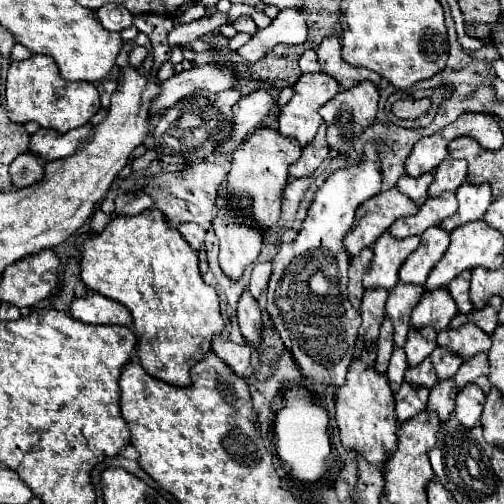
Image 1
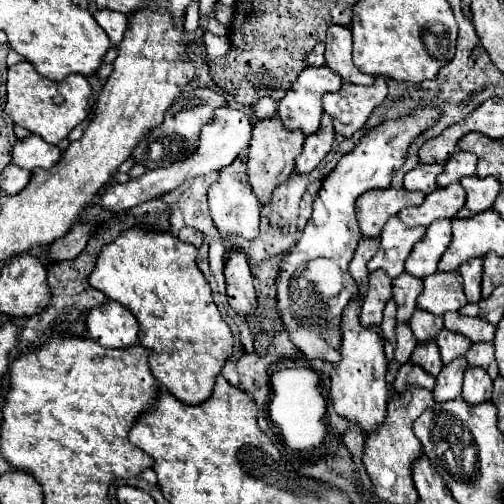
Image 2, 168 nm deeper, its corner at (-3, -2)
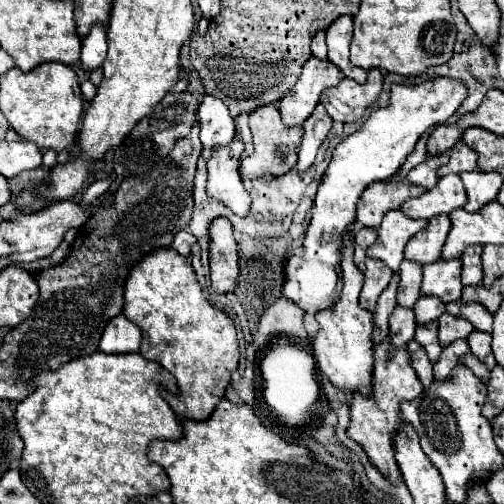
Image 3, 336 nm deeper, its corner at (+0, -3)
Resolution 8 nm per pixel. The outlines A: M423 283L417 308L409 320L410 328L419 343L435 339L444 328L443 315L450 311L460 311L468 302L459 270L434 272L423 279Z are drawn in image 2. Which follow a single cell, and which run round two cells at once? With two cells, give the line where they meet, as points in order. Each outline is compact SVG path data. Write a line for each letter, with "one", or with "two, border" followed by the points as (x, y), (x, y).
A: two, border (417, 308), (426, 309), (442, 316)

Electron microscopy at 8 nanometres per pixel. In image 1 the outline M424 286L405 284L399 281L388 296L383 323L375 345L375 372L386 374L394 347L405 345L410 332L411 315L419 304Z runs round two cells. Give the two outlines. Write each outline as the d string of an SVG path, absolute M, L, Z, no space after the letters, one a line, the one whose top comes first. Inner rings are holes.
M401 281L389 293L385 315L392 322L394 329L394 347L401 348L405 345L410 332L411 315L423 293L426 293L424 286L405 284Z
M384 318L383 323L380 326L380 334L375 345L375 372L378 374L386 374L389 366L389 361L394 349L394 329L392 322L389 319Z

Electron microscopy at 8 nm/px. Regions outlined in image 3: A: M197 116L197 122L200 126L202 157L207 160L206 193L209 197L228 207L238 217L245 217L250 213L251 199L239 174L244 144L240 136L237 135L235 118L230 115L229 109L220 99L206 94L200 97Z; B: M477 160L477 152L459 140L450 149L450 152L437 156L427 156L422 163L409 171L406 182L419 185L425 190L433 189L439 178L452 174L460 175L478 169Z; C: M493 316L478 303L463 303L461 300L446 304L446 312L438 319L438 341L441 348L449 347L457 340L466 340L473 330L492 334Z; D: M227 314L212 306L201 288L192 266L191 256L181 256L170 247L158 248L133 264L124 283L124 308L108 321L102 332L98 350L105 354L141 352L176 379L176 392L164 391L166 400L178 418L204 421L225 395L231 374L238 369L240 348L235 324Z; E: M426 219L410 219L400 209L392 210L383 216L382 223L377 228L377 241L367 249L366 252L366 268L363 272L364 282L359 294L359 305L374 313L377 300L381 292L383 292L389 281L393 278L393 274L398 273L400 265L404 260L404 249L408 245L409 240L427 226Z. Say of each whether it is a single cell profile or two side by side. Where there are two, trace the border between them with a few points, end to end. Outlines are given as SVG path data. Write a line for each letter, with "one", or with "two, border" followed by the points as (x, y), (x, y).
A: two, border (236, 134), (228, 144), (217, 146), (209, 154), (207, 160)
B: two, border (448, 152), (448, 161), (436, 172), (439, 177)
C: two, border (446, 312), (448, 311), (454, 316), (464, 318), (474, 329)
D: two, border (122, 314), (141, 332), (140, 351)
E: two, border (366, 258), (381, 260), (394, 273)

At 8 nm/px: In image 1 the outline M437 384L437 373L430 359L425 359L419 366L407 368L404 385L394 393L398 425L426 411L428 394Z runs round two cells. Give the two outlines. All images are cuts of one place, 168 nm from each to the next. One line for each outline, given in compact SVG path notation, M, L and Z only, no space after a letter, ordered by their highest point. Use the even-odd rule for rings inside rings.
M425 359L419 366L408 367L405 371L404 381L407 381L414 389L427 388L430 391L438 384L437 373L435 373L430 359Z
M404 381L401 389L394 393L398 425L426 411L428 394L430 394L430 390L427 388L414 389L407 381Z

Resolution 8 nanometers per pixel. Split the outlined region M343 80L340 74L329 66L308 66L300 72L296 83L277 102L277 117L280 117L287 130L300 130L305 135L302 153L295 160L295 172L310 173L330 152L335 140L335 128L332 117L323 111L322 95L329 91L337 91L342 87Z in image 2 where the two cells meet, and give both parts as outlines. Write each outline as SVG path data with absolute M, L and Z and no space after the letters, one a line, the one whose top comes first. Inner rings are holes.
M308 66L300 72L296 83L277 102L277 117L280 117L287 130L300 130L305 136L318 131L323 113L322 95L329 91L337 91L342 87L343 80L340 74L329 66Z
M325 111L322 113L318 131L305 136L302 153L295 160L295 172L310 173L330 152L335 140L335 128L332 117Z

